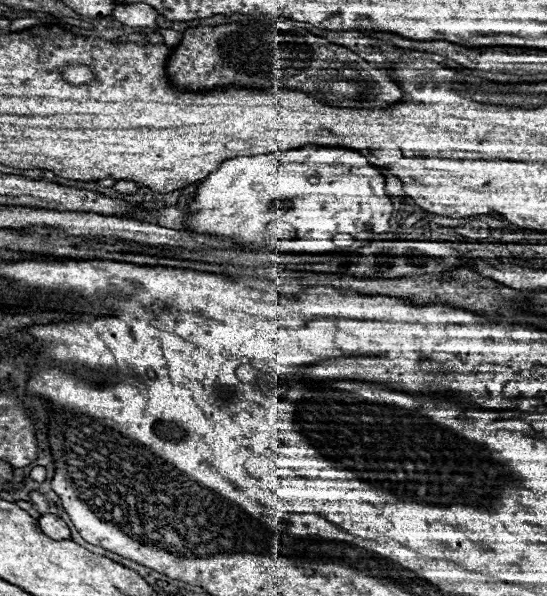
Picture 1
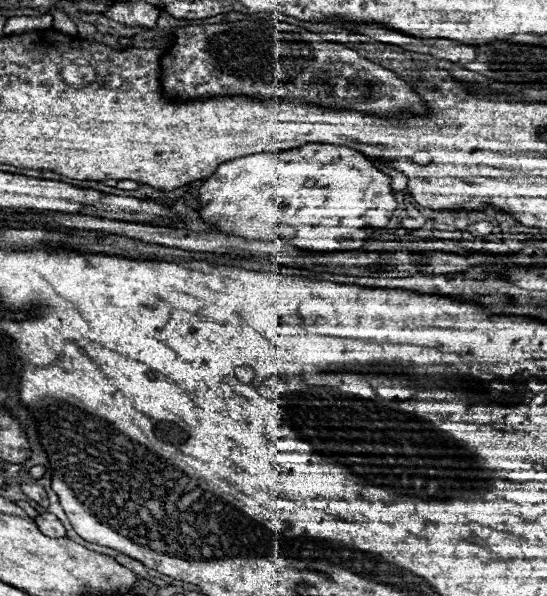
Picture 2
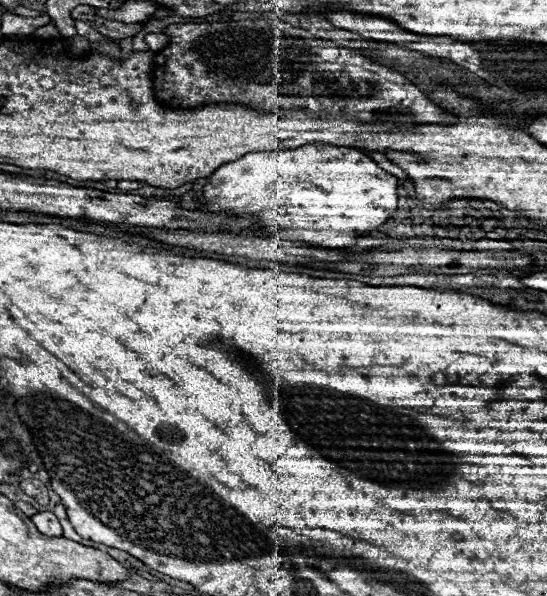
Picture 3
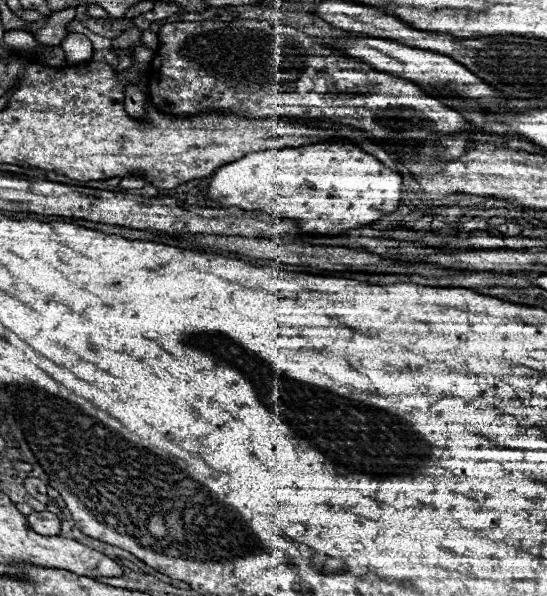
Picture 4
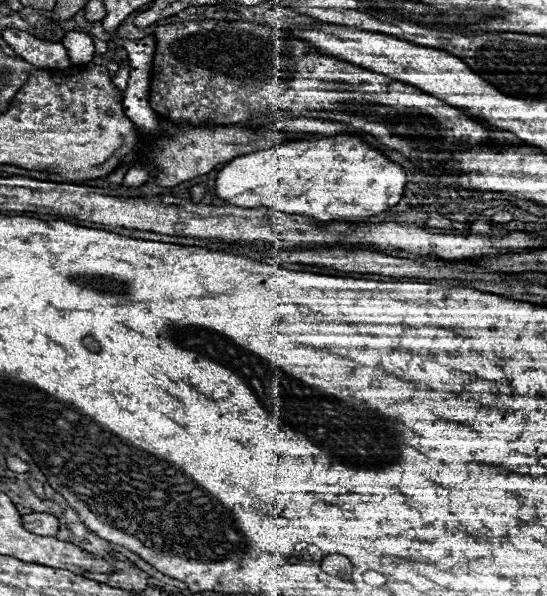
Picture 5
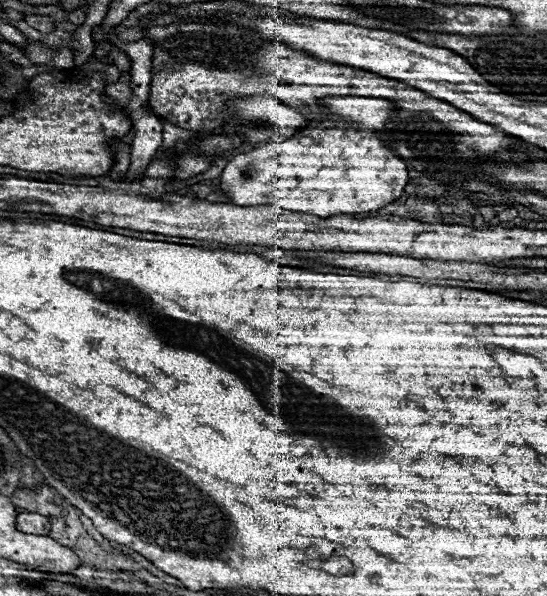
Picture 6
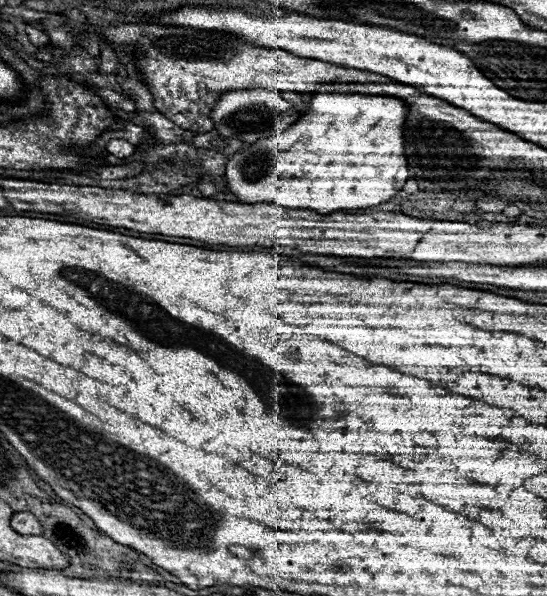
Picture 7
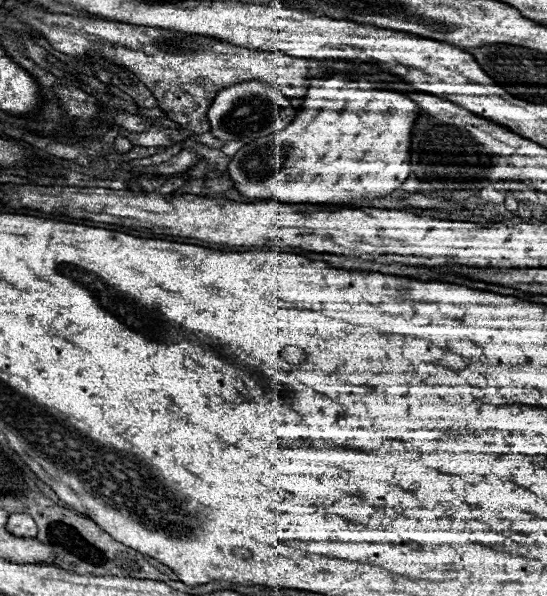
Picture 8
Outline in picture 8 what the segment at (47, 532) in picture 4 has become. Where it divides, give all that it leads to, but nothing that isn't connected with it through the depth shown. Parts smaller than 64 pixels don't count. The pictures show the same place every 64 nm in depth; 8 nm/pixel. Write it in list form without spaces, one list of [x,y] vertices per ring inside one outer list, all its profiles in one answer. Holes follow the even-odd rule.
[[[12,514],[8,518],[6,528],[10,530],[10,534],[16,534],[20,538],[34,538],[38,532],[36,522],[28,514]]]

